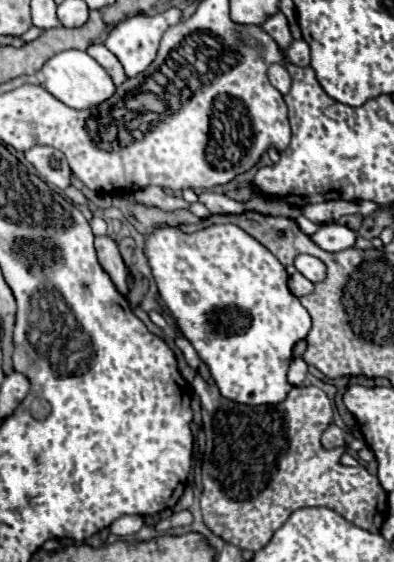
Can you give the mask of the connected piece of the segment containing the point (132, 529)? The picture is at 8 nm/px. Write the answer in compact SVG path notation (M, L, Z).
M124 515L124 517L116 519L116 521L110 525L110 533L112 533L112 535L118 535L118 537L128 537L128 535L138 533L142 525L144 525L144 519L142 519L142 517Z

